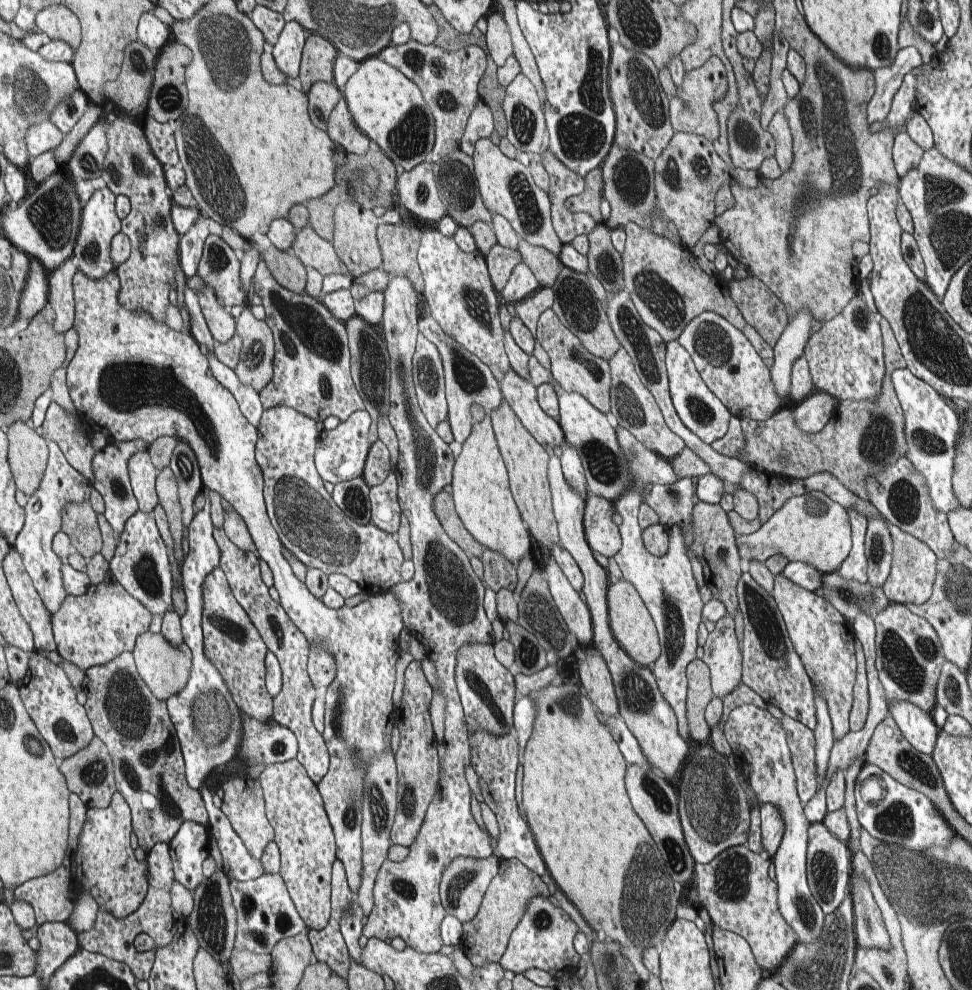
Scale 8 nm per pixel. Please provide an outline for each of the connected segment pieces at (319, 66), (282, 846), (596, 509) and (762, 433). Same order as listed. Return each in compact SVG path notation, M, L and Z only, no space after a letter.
M312 33L303 48L299 70L300 89L308 94L316 82L334 83L336 50L332 43L318 33Z
M296 758L265 765L258 782L266 795L267 817L275 830L274 841L282 855L280 876L305 926L322 930L330 918L330 880L333 863L338 858L338 847L318 784L312 782L306 767Z
M590 494L584 509L584 530L591 549L600 552L606 558L612 558L619 552L620 532L618 526L612 522L614 508L607 498Z
M882 317L880 326L883 340L885 376L880 396L876 400L839 401L834 410L832 410L832 416L826 423L826 426L820 432L816 432L816 434L802 432L796 426L791 405L782 406L772 418L768 418L766 421L755 421L754 419L743 417L741 421L744 436L746 436L746 444L744 444L744 450L742 450L741 460L748 460L748 462L764 468L767 472L780 474L780 476L788 477L789 479L804 479L816 473L828 472L828 474L838 478L857 497L870 503L870 494L866 490L866 478L884 472L888 466L892 466L894 462L904 458L906 452L908 452L906 436L904 436L904 422L906 422L906 418L904 418L902 406L896 396L896 392L894 392L892 380L890 380L890 374L894 370L907 368L906 360L902 356L898 341L886 318Z

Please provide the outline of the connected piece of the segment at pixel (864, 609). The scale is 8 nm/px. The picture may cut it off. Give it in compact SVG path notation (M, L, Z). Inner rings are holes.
M840 572L824 573L820 582L824 600L842 614L842 618L851 625L856 616L878 616L890 603L883 587L872 586L870 582L842 578Z

